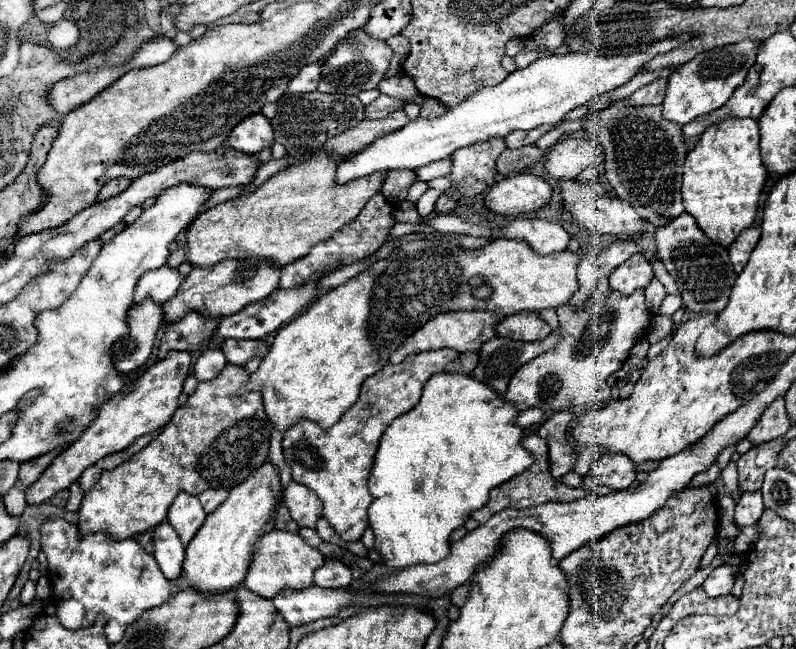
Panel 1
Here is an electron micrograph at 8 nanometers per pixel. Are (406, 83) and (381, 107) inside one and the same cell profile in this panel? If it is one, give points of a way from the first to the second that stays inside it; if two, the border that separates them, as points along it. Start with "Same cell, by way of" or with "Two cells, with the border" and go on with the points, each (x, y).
Two cells, with the border (381, 93), (387, 94), (388, 96), (393, 96), (394, 98), (402, 99), (404, 100), (404, 102), (407, 103)

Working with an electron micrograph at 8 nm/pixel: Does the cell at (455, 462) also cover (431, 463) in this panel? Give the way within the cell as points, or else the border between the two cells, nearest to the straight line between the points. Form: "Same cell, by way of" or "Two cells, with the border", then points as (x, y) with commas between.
Same cell, by way of (445, 458)

